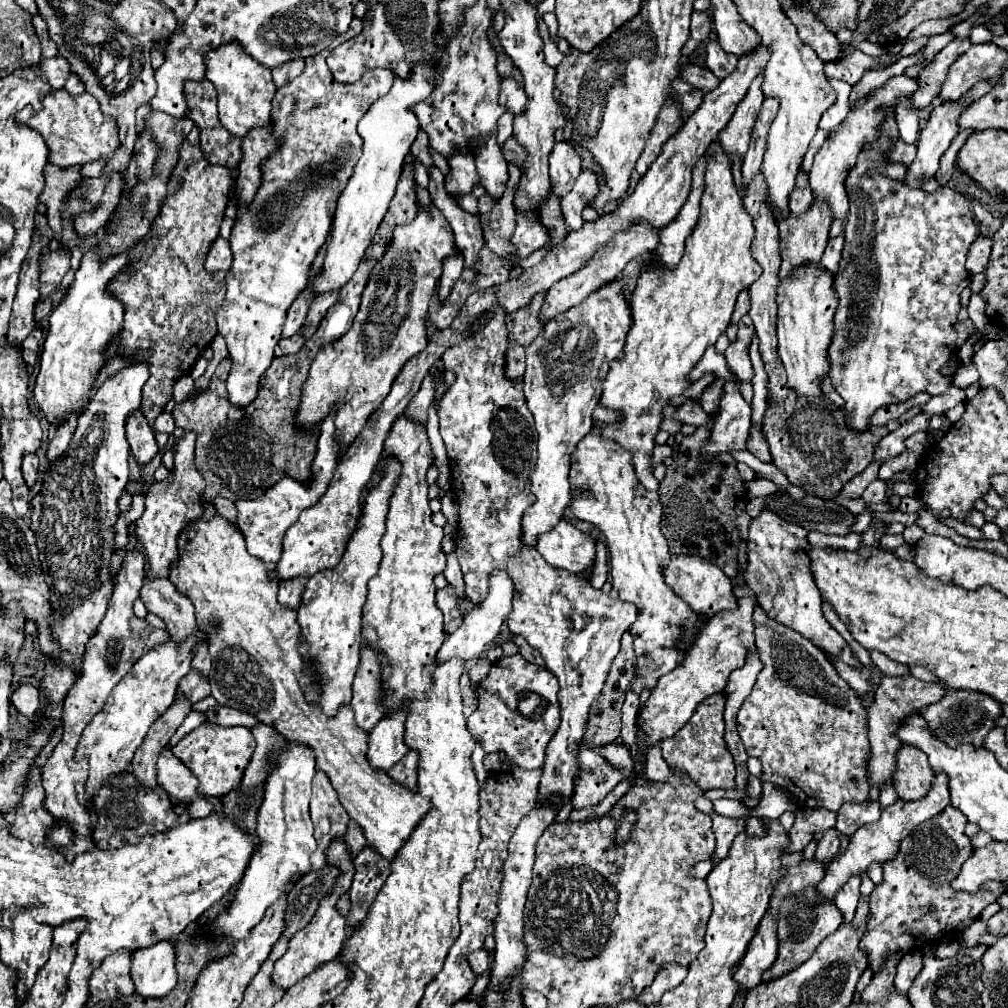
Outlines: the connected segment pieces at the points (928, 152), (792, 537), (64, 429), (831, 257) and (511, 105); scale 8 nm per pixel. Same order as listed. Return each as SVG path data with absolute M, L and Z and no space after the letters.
M960 100L956 104L946 102L932 108L932 116L918 136L920 150L916 154L916 160L908 166L906 172L906 184L910 188L918 190L924 182L936 176L940 156L948 150L950 142L958 134L958 116L970 102L972 100Z
M768 508L762 510L760 516L750 522L750 534L746 540L746 584L756 594L758 604L766 610L770 618L794 628L826 654L834 654L850 666L862 666L852 654L846 640L828 624L822 614L822 598L810 572L810 560L806 556L806 534L808 532L804 528L800 528L798 524L788 524L782 516L776 516L776 512L768 512Z
M72 414L72 416L58 428L56 436L54 436L54 438L50 440L50 444L48 444L48 458L50 458L50 460L58 458L58 456L68 448L70 440L72 440L72 436L74 436L74 432L76 432L76 424L78 424L78 414Z
M844 234L832 238L824 250L824 256L820 260L820 268L824 268L830 274L838 274L838 264L842 260L842 246L844 246Z
M502 78L500 100L498 100L498 102L504 104L504 108L506 108L510 114L518 116L520 112L524 112L528 98L526 98L526 92L516 84L516 80L512 80L512 78Z

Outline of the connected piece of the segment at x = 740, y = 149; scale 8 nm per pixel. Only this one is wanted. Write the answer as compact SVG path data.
M758 76L748 94L744 96L744 100L738 104L732 120L728 122L728 126L720 132L718 142L722 146L722 150L728 156L740 156L740 160L744 160L748 148L750 148L750 140L752 140L752 128L756 122L756 116L762 108L762 76Z

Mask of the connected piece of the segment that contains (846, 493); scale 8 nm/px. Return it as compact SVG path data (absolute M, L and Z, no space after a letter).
M872 462L864 472L860 472L860 476L854 476L842 490L840 490L840 496L842 498L860 498L862 492L866 490L866 486L878 478L878 468L880 468L880 462Z

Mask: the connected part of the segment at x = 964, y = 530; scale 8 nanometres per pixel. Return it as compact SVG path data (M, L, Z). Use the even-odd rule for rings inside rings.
M946 518L944 524L950 526L950 528L954 528L962 536L968 536L968 538L974 538L974 540L984 540L984 532L980 532L980 528L976 528L972 524L964 524L964 522L958 522L954 518Z

